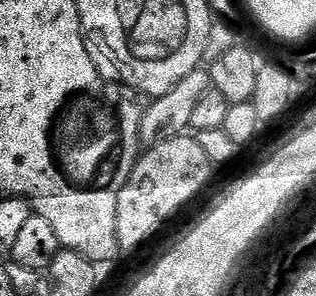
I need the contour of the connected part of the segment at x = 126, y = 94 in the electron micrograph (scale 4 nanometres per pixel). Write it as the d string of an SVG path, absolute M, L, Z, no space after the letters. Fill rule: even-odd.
M96 68L93 71L93 84L85 84L85 88L77 88L77 92L69 92L61 104L57 104L57 112L49 116L49 128L45 128L45 144L49 144L49 160L53 160L53 168L57 168L57 176L69 184L69 188L77 188L77 192L89 192L113 164L113 156L121 156L121 144L125 144L125 120L129 120L129 112L137 112L140 120L147 107L146 97L134 94L120 82L110 82Z

